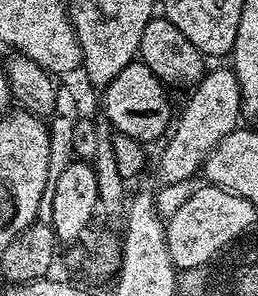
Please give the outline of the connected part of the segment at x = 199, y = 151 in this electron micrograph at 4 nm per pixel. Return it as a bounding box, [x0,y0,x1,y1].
[160,66,242,183]

